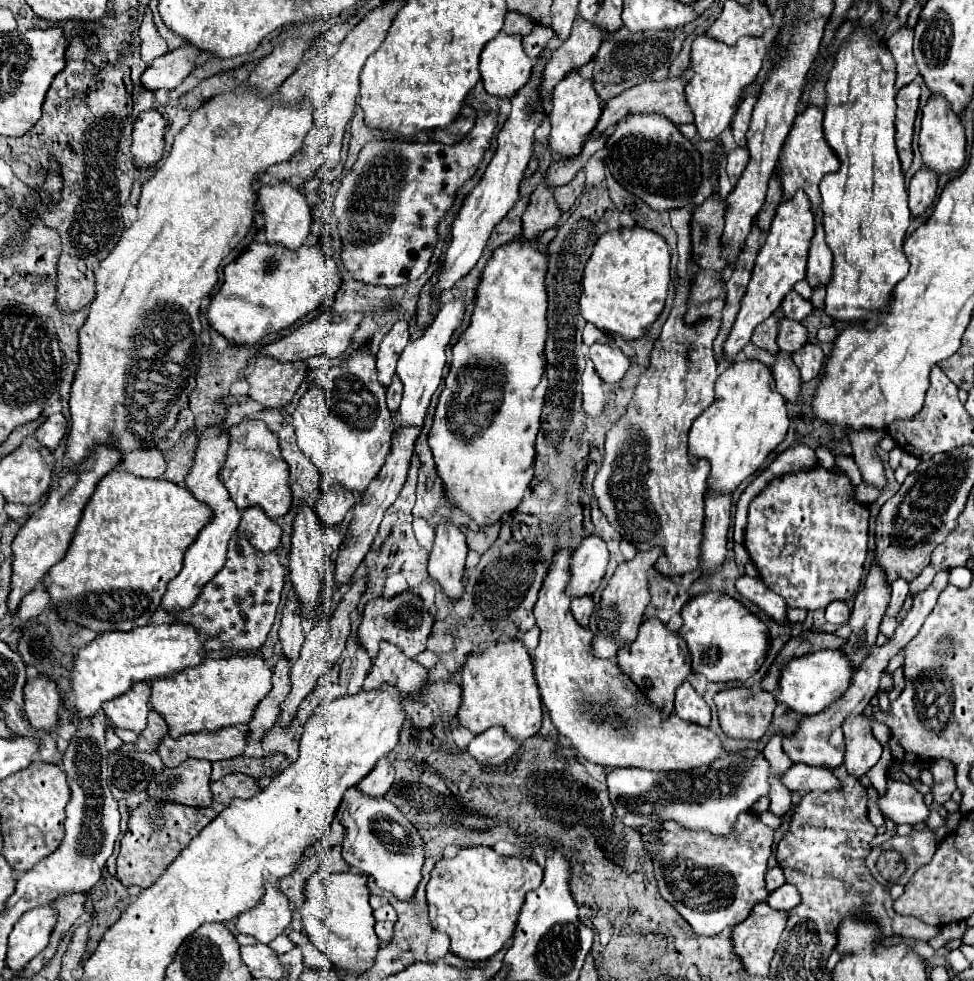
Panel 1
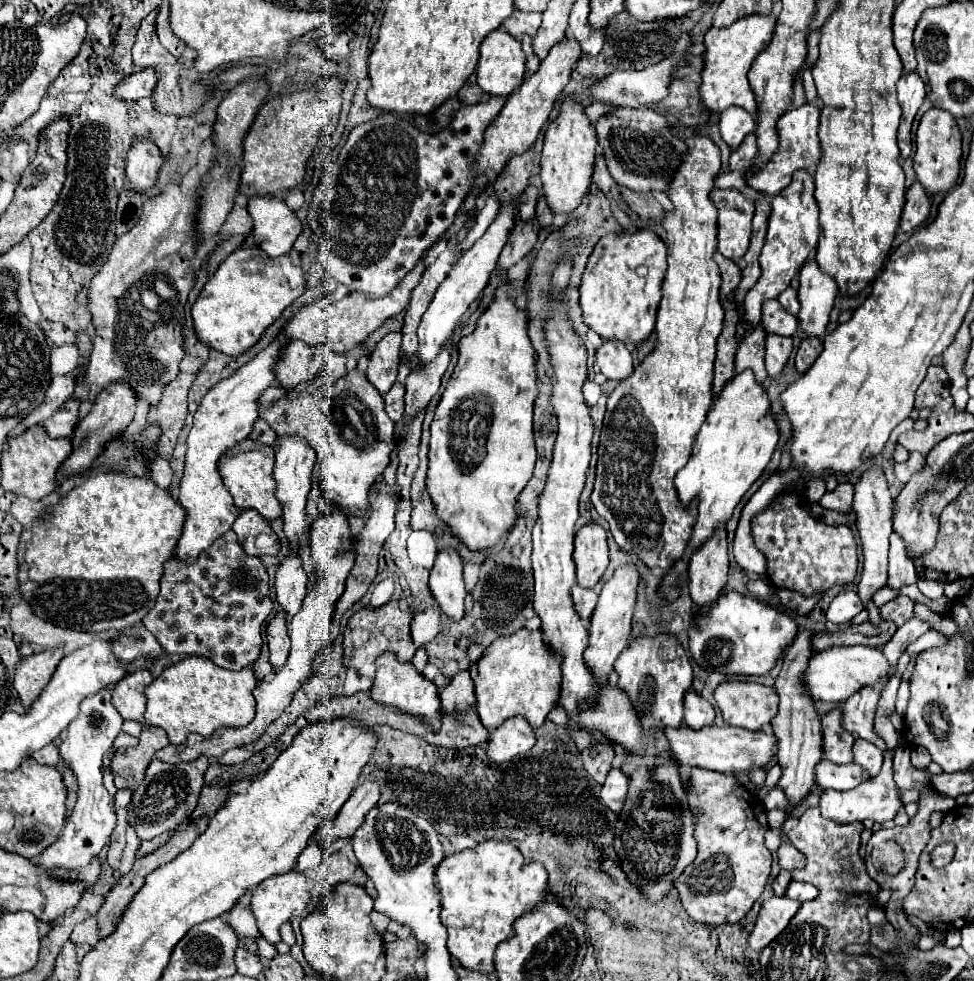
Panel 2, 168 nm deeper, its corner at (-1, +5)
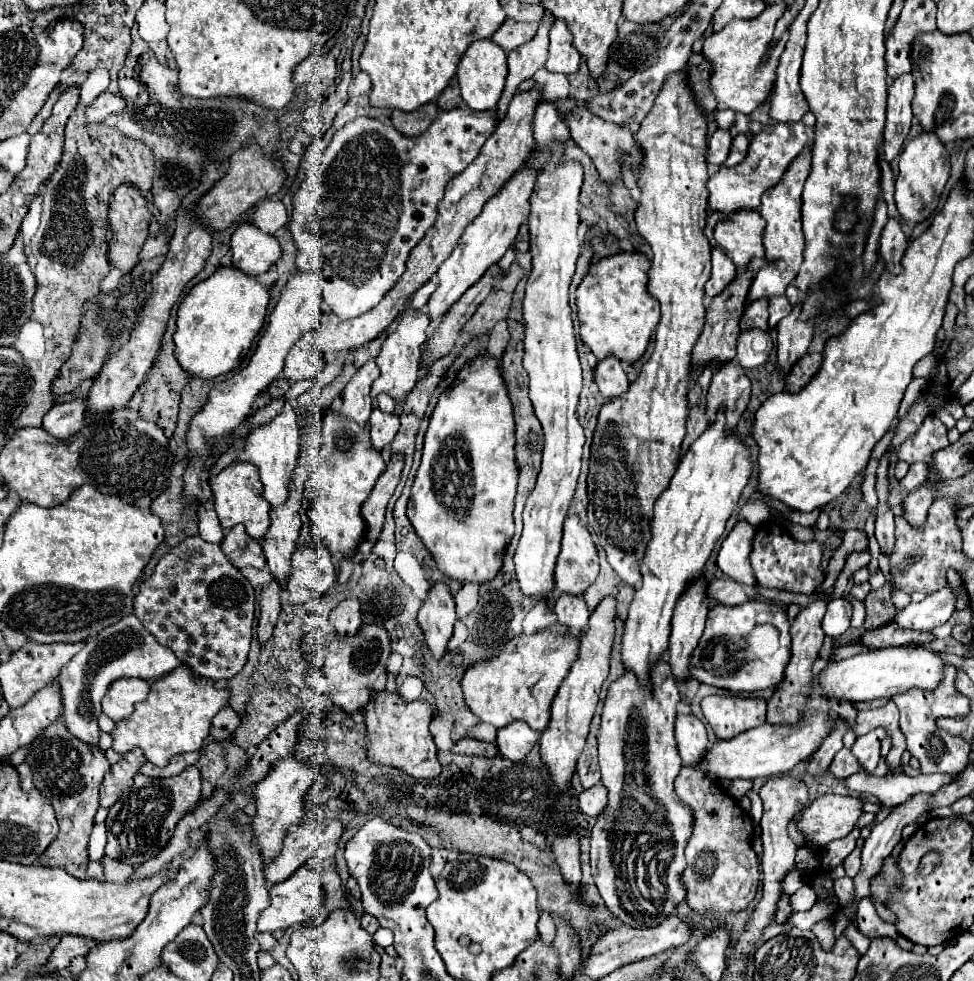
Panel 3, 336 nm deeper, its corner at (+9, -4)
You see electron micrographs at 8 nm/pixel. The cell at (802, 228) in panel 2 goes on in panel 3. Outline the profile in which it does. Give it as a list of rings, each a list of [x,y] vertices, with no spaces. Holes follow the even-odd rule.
[[[805,144],[801,154],[791,162],[791,166],[785,170],[781,182],[773,188],[769,188],[761,196],[761,210],[759,214],[765,218],[767,226],[763,232],[763,244],[765,244],[765,262],[761,270],[755,274],[747,302],[763,296],[779,296],[785,294],[785,288],[791,284],[791,280],[797,276],[801,258],[803,258],[803,230],[801,230],[801,192],[803,184],[811,172],[811,144]]]

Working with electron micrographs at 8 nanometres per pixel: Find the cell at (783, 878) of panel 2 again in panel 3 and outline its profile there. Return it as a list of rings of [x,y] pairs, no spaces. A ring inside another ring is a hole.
[[[789,894],[781,896],[781,902],[777,904],[777,924],[785,924],[791,916],[791,906],[789,906]]]

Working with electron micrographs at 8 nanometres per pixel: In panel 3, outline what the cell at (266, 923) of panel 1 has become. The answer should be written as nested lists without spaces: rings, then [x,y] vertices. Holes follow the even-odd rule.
[[[303,864],[301,868],[297,868],[295,874],[289,876],[287,880],[271,886],[269,888],[269,896],[271,896],[271,906],[265,908],[265,912],[261,912],[259,922],[257,922],[257,930],[259,932],[285,930],[285,928],[289,928],[293,924],[305,922],[305,920],[309,920],[325,904],[325,888],[319,882],[317,872],[313,872],[307,864]]]

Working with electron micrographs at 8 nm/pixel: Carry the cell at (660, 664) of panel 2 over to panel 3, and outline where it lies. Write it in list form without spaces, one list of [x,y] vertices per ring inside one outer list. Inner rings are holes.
[[[657,662],[651,670],[653,690],[641,686],[635,674],[625,672],[617,678],[605,698],[605,708],[601,714],[601,728],[597,734],[599,742],[599,770],[601,782],[607,788],[609,802],[605,810],[597,816],[595,826],[591,828],[591,874],[599,888],[599,894],[605,906],[631,928],[651,928],[661,924],[673,910],[685,900],[685,884],[681,880],[683,870],[687,868],[683,850],[693,830],[693,812],[683,800],[675,794],[673,782],[681,766],[699,766],[709,750],[707,730],[703,722],[691,714],[677,716],[679,690],[671,676],[667,662]]]

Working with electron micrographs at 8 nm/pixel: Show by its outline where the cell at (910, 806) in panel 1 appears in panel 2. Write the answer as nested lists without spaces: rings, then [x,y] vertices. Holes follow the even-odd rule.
[[[891,751],[885,755],[885,761],[883,761],[883,767],[881,767],[881,773],[873,779],[867,779],[863,781],[861,785],[857,785],[855,789],[849,789],[849,791],[823,791],[821,795],[821,801],[819,801],[819,809],[821,809],[821,815],[825,819],[833,819],[837,823],[853,823],[853,821],[865,821],[865,819],[873,819],[875,823],[885,823],[885,821],[891,821],[895,819],[895,815],[903,809],[903,801],[901,801],[901,793],[899,793],[899,787],[895,785],[895,779],[893,779],[893,767],[891,767]]]

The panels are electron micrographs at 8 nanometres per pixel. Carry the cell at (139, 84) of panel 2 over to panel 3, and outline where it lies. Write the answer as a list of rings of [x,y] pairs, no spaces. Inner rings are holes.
[[[103,92],[91,106],[85,108],[85,122],[93,124],[93,122],[101,122],[111,114],[117,114],[125,108],[125,100],[119,94],[109,94]]]

